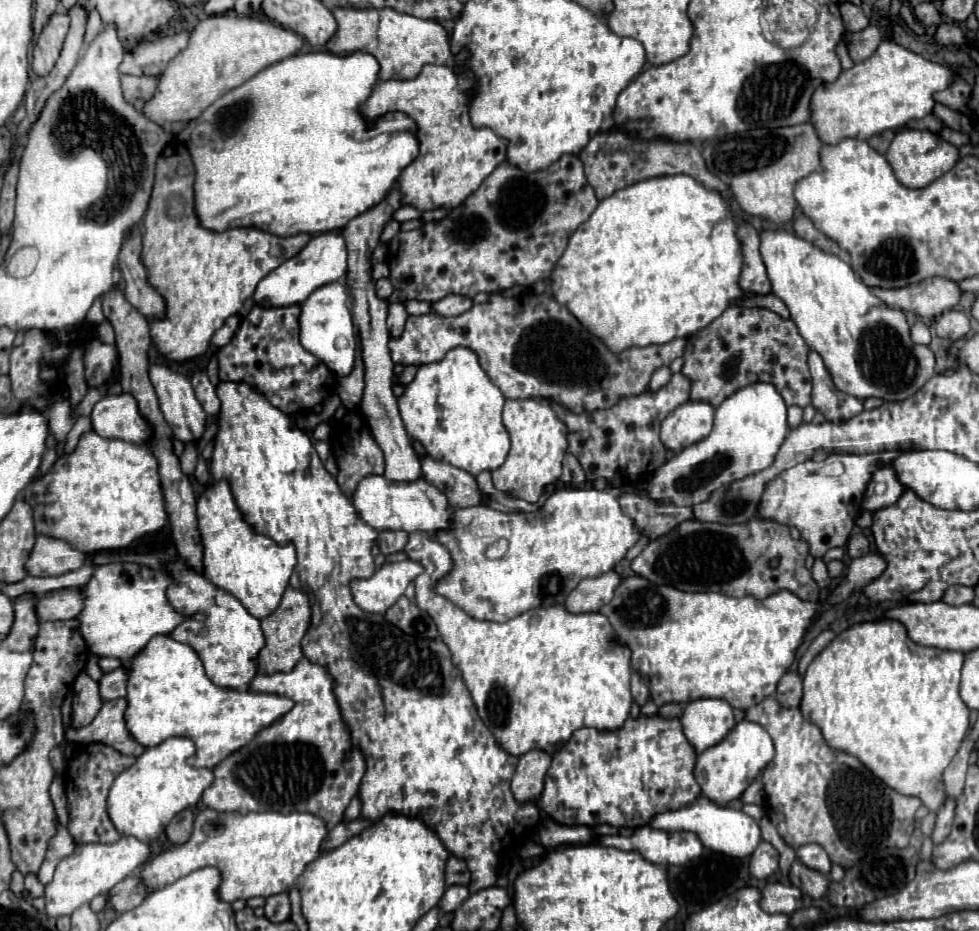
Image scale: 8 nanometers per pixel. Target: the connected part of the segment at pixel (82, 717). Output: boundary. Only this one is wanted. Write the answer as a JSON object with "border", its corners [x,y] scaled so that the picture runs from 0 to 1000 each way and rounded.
{"border":[[[83,722],[75,735],[75,780],[91,778],[105,758],[101,745],[101,733],[97,733],[89,722]]]}

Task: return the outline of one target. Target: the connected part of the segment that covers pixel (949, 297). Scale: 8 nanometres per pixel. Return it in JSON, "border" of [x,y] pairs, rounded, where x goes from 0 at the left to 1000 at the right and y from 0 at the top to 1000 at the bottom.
{"border":[[[959,296],[943,301],[943,305],[933,305],[910,314],[898,314],[898,309],[892,309],[892,314],[904,327],[910,327],[910,331],[922,331],[922,335],[935,335],[947,344],[959,339],[969,331],[975,331],[982,322],[980,305]]]}

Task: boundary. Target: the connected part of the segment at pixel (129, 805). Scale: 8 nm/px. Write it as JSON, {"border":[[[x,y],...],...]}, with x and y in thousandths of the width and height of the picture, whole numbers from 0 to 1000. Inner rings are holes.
{"border":[[[173,793],[162,801],[150,803],[134,825],[117,836],[109,857],[109,872],[124,896],[134,896],[140,902],[154,904],[169,894],[179,874],[205,861],[207,851],[218,842],[220,834],[213,825],[199,825],[191,818],[199,808],[201,803],[197,795]]]}

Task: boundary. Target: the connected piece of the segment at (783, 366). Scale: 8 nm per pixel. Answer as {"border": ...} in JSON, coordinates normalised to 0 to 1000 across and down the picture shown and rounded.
{"border":[[[747,327],[732,344],[728,344],[722,352],[710,357],[710,361],[702,363],[700,372],[700,391],[698,402],[706,408],[706,427],[708,430],[722,430],[726,436],[734,436],[743,425],[751,419],[767,412],[767,410],[788,410],[792,412],[794,421],[800,425],[804,436],[818,436],[822,438],[828,432],[828,404],[824,395],[824,378],[826,372],[818,363],[814,350],[808,344],[796,342],[796,337],[775,331],[775,329],[755,329]]]}

